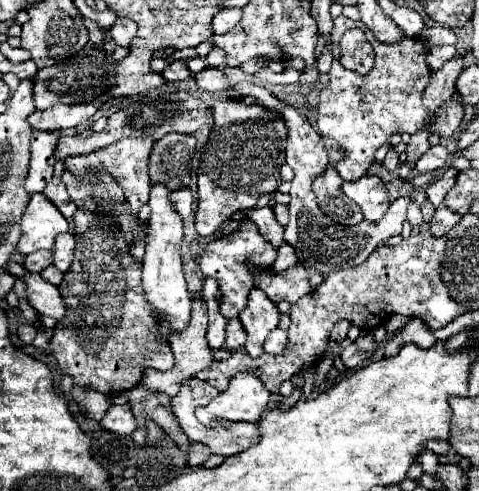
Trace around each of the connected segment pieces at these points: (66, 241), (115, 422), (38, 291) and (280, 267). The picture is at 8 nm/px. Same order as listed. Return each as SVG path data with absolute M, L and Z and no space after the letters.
M65 232L61 236L57 236L55 248L53 248L53 264L61 270L67 272L71 268L73 262L73 250L75 250L75 236Z
M113 404L103 420L101 420L101 426L109 432L115 432L115 434L121 434L121 436L127 436L131 434L137 426L135 426L135 418L133 418L133 412L131 412L131 406L129 404Z
M27 274L23 276L27 282L27 300L29 304L41 314L41 316L51 316L59 324L67 318L67 308L65 302L57 290L57 286L45 282L41 274Z
M283 242L281 244L281 248L277 250L277 260L273 262L273 272L283 272L285 268L289 268L289 266L293 266L297 262L297 252L287 244L287 242Z

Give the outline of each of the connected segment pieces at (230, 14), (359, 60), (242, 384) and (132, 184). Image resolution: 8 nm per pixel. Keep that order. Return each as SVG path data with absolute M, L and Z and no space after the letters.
M223 8L215 18L213 18L213 32L215 34L225 34L225 32L229 32L235 24L237 24L237 20L241 20L241 16L243 16L243 10L241 8Z
M361 28L347 30L341 36L339 46L341 46L339 58L341 58L341 64L345 68L355 70L359 74L369 72L369 68L373 66L373 48L371 48L371 44L365 38L365 34L363 34Z
M237 374L231 378L229 388L219 392L219 396L207 406L197 408L195 416L207 426L215 426L215 418L231 422L257 422L267 410L269 396L271 394L255 374Z
M125 138L125 140L117 140L115 144L91 152L91 154L83 154L83 156L69 156L65 158L65 168L69 172L73 172L75 176L83 178L87 170L91 168L105 168L107 172L111 172L111 176L117 178L117 182L121 184L129 204L131 204L131 212L137 214L139 208L143 204L147 204L149 200L149 188L151 188L151 180L149 180L149 172L147 172L147 164L149 164L149 154L153 148L155 140L145 140L145 138Z

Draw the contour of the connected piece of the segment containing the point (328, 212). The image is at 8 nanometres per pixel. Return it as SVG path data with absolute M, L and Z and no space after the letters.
M329 164L325 168L323 174L313 178L313 192L317 196L319 208L325 216L329 216L331 220L335 220L337 224L357 224L363 220L361 210L357 208L357 204L353 204L343 192L341 192L341 176L335 170L333 164Z

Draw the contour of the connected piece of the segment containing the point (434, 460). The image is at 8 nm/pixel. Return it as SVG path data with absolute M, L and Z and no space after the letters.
M425 450L421 456L419 456L419 462L423 466L423 470L427 474L441 474L443 472L443 466L439 464L439 458L431 452L431 450Z

